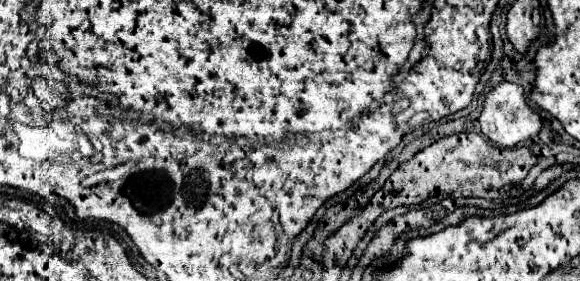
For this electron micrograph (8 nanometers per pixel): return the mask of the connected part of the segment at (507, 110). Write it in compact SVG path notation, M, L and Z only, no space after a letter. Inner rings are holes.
M498 83L484 99L482 113L478 117L482 133L498 147L514 147L520 141L526 141L534 135L538 135L542 121L536 111L532 111L524 99L524 89L516 83Z

